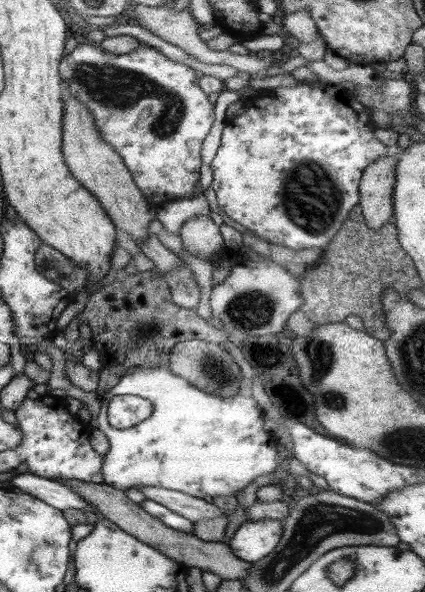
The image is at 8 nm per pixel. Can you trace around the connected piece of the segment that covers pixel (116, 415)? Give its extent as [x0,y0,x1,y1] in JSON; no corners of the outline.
[106,395,151,430]

